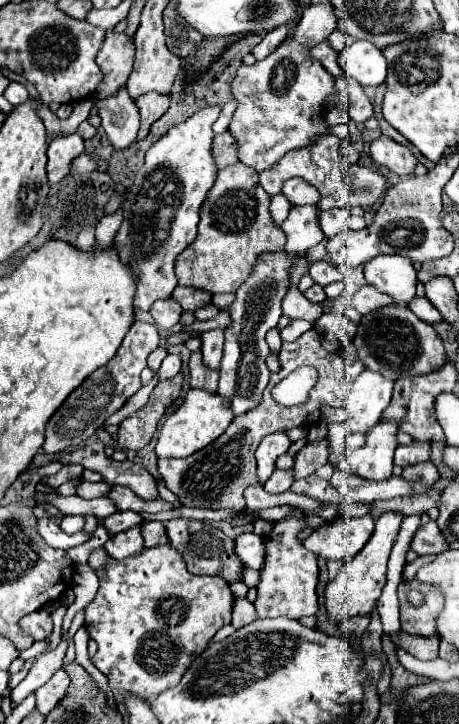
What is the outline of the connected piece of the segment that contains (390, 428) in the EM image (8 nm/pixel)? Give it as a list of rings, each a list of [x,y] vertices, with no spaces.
[[[379,422],[367,432],[367,444],[349,456],[349,466],[343,472],[367,480],[385,480],[393,470],[393,452],[397,426],[395,422]]]

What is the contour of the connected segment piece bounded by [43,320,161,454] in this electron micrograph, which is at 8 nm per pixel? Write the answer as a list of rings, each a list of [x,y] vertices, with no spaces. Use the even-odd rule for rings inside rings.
[[[135,320],[129,326],[119,352],[105,366],[101,366],[93,374],[89,374],[89,378],[85,378],[83,384],[77,386],[69,394],[69,398],[59,406],[59,410],[51,416],[51,420],[47,424],[47,432],[45,432],[43,452],[45,454],[57,454],[65,448],[85,444],[87,438],[93,436],[97,432],[97,428],[101,428],[105,424],[105,420],[113,412],[117,412],[141,388],[139,374],[147,364],[145,362],[147,356],[159,346],[159,340],[161,338],[159,338],[157,328],[153,324]]]

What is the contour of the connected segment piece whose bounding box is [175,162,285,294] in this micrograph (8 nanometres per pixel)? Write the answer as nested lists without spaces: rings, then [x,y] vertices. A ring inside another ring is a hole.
[[[237,162],[217,172],[217,182],[201,206],[199,234],[175,262],[175,276],[181,286],[193,286],[211,294],[235,292],[245,272],[261,252],[277,252],[285,246],[285,234],[269,214],[271,196],[261,188],[253,168]]]

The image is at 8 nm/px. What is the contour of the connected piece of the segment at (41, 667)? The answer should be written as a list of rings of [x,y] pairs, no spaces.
[[[60,643],[57,648],[41,654],[35,660],[35,664],[31,666],[27,678],[15,690],[11,690],[11,700],[13,700],[15,706],[21,704],[29,694],[33,694],[33,690],[37,690],[39,686],[43,686],[53,676],[53,672],[57,672],[63,666],[65,648],[67,648],[67,643]]]

